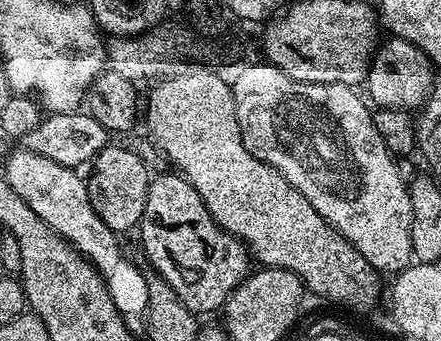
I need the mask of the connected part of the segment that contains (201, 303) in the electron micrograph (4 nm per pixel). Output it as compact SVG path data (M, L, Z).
M167 170L151 181L146 198L145 210L138 225L140 244L144 247L144 256L152 263L151 271L160 275L178 294L178 298L194 313L212 312L223 309L228 296L243 280L250 275L250 253L243 240L234 238L214 222L210 210L202 202L198 190L175 171Z

